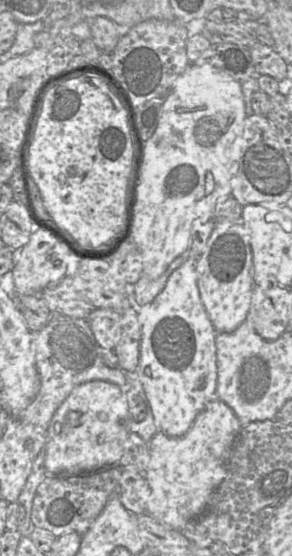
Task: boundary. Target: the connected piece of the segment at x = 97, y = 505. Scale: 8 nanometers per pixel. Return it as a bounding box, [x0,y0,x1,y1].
[18,449,122,538]

